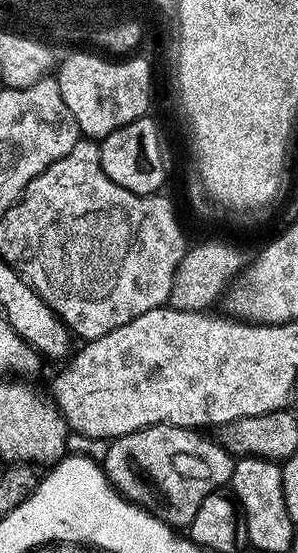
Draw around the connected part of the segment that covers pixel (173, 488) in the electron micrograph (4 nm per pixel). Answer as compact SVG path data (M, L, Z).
M158 423L110 440L106 444L107 456L101 459L101 466L111 486L119 489L123 483L123 463L132 463L163 494L163 499L171 510L162 512L163 522L169 527L187 529L190 528L193 517L197 517L201 501L226 488L235 468L232 454L214 438L206 439L203 435L206 434L189 427Z

